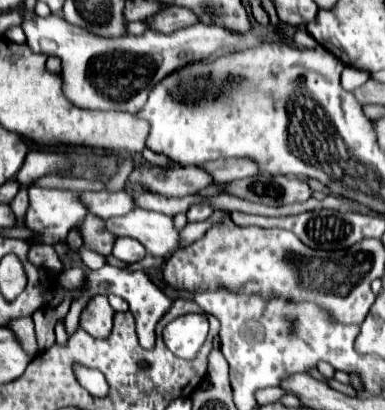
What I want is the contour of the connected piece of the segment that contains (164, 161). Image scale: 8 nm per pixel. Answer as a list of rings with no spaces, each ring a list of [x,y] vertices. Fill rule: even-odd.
[[[144,149],[142,157],[144,157],[150,165],[156,165],[156,167],[172,167],[172,165],[174,165],[174,161],[172,161],[172,159],[168,159],[166,155],[154,153],[154,151],[150,151],[150,149]]]

